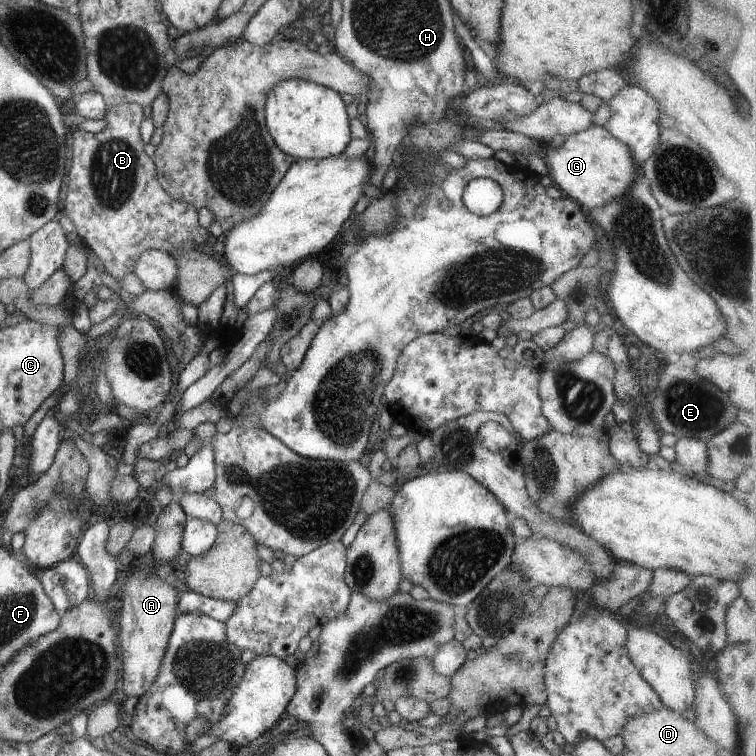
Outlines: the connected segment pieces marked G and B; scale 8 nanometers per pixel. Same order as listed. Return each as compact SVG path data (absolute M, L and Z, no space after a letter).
M591 125L581 132L570 134L556 148L546 144L544 152L542 160L552 185L585 211L605 206L623 196L633 184L635 172L639 172L631 160L629 148L621 140L613 138L604 126Z
M135 103L108 106L104 118L107 124L100 132L73 132L71 136L71 168L67 170L67 194L61 214L71 220L82 243L99 258L105 274L116 281L127 276L133 272L139 254L147 249L175 254L176 250L195 250L201 244L210 244L212 238L209 231L199 225L197 209L173 200L157 180L157 168L144 151L140 135L142 106Z

